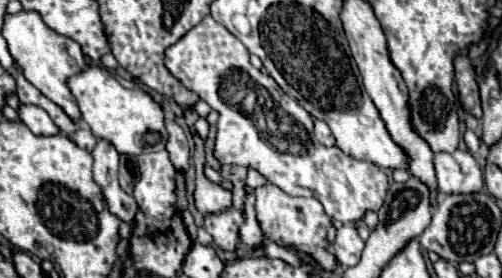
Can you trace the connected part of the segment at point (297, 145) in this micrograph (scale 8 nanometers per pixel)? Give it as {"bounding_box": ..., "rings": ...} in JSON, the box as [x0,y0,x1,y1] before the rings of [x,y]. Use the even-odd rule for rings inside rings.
{"bounding_box":[165,16,387,224],"rings":[[[205,16],[177,44],[167,48],[165,66],[181,80],[183,86],[197,92],[199,98],[205,100],[213,110],[219,110],[221,116],[217,122],[215,158],[221,164],[237,164],[237,166],[255,168],[259,174],[265,176],[265,180],[269,184],[275,184],[283,192],[293,194],[293,196],[299,196],[299,190],[303,190],[323,204],[329,218],[333,218],[341,224],[359,222],[363,218],[365,210],[381,208],[385,192],[387,192],[387,176],[371,162],[355,160],[355,158],[343,154],[337,146],[327,148],[327,146],[319,144],[311,132],[313,118],[309,116],[309,112],[305,108],[301,108],[297,104],[297,100],[287,96],[271,76],[261,74],[257,68],[253,68],[249,64],[249,52],[241,44],[241,40],[237,36],[233,36],[231,32],[227,32],[227,28],[223,28],[211,16]],[[251,86],[259,86],[259,116],[255,114],[255,108],[253,108],[253,112],[249,112],[243,106],[247,90]]]}

